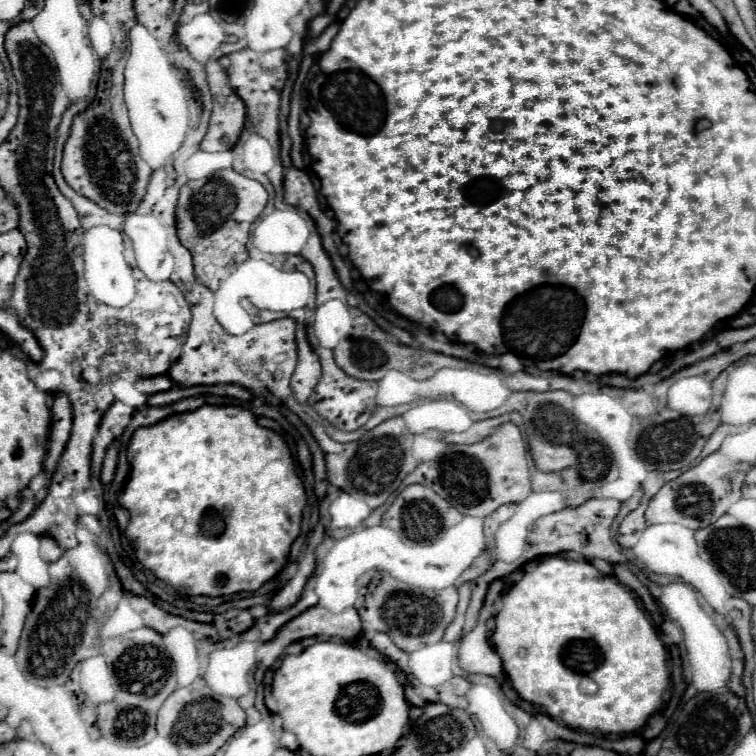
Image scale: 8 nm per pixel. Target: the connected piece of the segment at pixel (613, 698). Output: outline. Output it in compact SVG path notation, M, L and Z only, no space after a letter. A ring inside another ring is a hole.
M542 557L534 569L526 571L524 577L514 583L504 595L502 595L502 609L496 615L496 631L492 633L492 645L496 653L502 659L504 671L508 673L512 687L518 691L518 695L534 705L540 705L552 719L572 727L582 729L588 733L602 733L602 735L622 735L622 733L636 733L640 731L646 721L662 707L662 693L670 685L670 673L668 673L668 659L666 659L666 647L660 641L656 629L652 627L648 615L638 607L638 601L632 597L632 593L614 577L614 575L602 575L598 569L594 569L588 561L564 561L560 557ZM582 675L588 675L598 685L596 695L586 695L580 691L580 679Z

